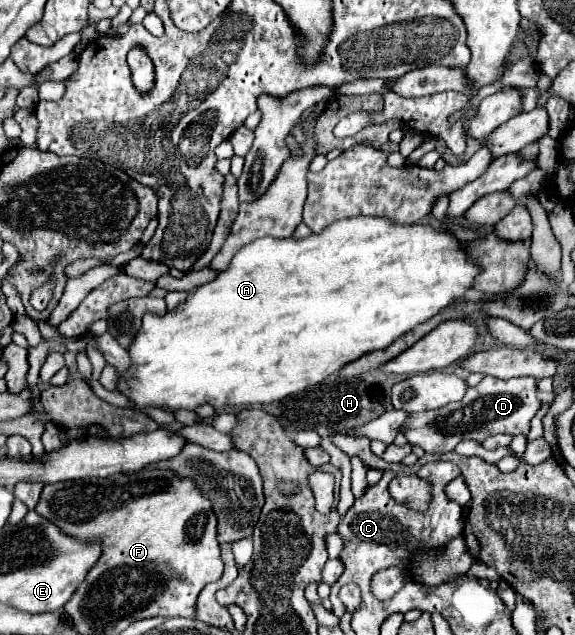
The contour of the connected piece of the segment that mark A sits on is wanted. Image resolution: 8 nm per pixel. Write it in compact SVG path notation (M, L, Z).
M352 217L352 221L338 221L336 225L324 229L324 233L320 235L312 233L310 237L304 239L262 237L252 245L240 249L240 253L234 255L226 271L222 271L214 281L200 285L194 293L188 293L186 301L180 303L174 311L166 311L164 315L146 313L142 317L142 327L128 347L132 369L128 369L128 373L118 377L118 391L128 397L134 409L140 411L154 407L164 411L178 411L178 409L194 411L204 403L210 403L212 407L220 409L254 403L272 403L300 389L306 389L308 385L320 383L324 377L332 375L346 363L354 361L356 357L362 357L366 351L388 347L392 341L396 341L396 337L408 333L416 325L434 317L444 305L448 305L448 301L462 297L464 291L472 287L476 273L478 269L468 261L464 249L456 249L456 239L450 233L432 229L430 225L388 225L388 221L380 221L378 217Z

